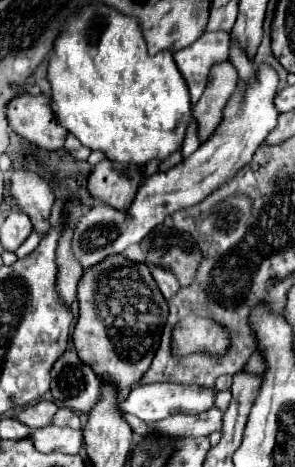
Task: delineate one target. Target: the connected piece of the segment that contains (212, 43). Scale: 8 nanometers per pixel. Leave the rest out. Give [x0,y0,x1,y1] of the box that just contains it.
[174,31,230,105]

